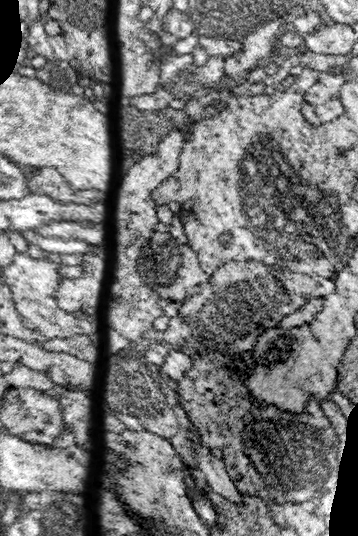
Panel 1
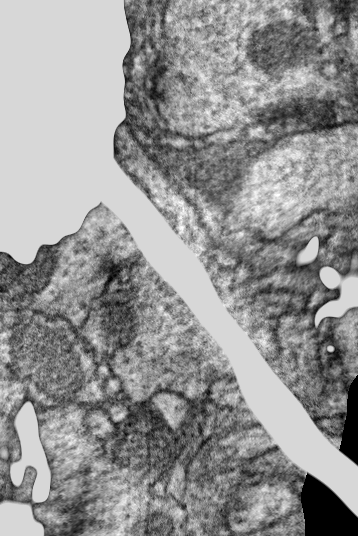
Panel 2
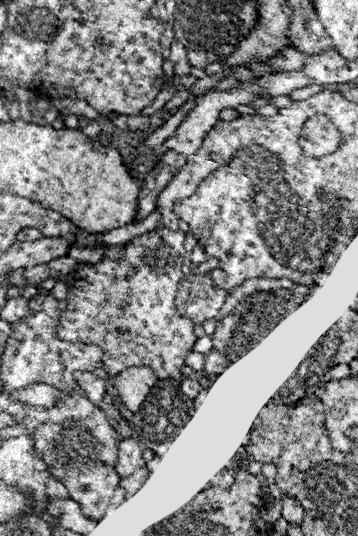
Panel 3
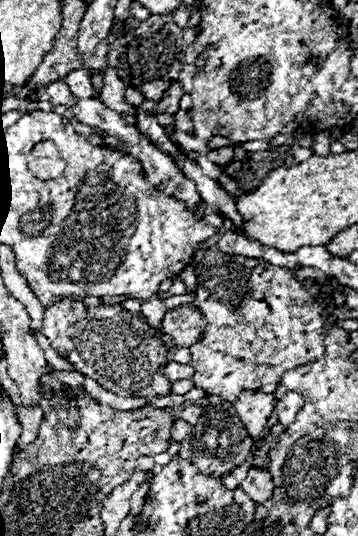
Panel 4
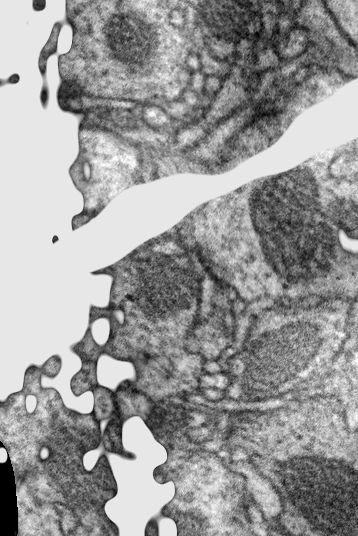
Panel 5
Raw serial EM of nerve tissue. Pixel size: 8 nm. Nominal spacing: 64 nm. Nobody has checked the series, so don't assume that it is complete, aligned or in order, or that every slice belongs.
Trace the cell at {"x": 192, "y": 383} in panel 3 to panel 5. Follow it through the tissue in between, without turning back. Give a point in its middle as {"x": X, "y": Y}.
{"x": 195, "y": 419}

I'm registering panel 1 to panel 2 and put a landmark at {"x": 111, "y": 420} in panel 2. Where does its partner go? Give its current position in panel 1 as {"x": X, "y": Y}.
{"x": 164, "y": 362}

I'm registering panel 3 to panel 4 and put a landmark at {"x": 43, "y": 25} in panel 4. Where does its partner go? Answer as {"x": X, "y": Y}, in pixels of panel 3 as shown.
{"x": 328, "y": 7}

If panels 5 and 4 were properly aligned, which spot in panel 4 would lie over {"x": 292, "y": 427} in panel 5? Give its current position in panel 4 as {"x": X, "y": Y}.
{"x": 94, "y": 428}

